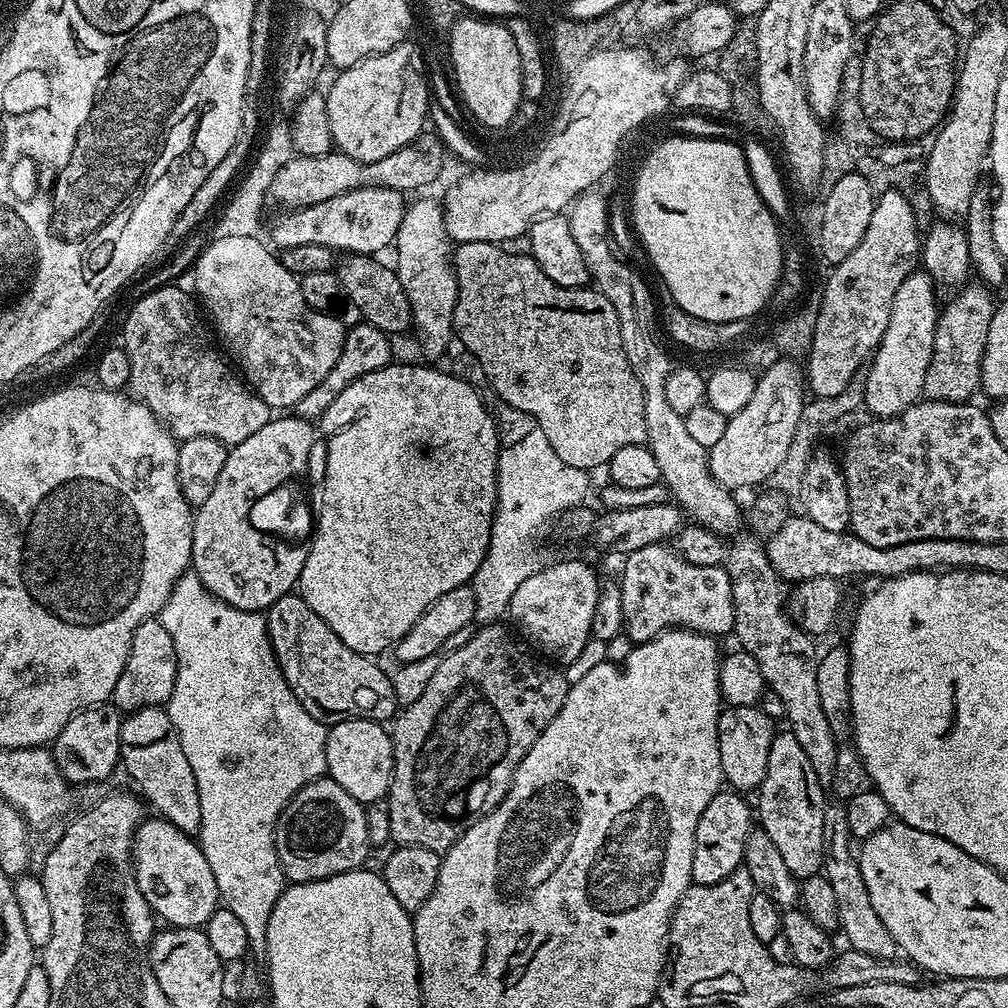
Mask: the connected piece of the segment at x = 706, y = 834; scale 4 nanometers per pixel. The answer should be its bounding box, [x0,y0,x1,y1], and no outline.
[690,790,754,884]

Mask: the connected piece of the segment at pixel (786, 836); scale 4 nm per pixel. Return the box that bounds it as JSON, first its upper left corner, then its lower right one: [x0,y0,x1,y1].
[758,730,826,882]

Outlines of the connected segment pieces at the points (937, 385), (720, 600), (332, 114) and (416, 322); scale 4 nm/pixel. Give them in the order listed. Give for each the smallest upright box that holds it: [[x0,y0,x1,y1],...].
[[923,282,997,404],[618,543,736,645],[324,43,430,164],[394,198,457,362]]

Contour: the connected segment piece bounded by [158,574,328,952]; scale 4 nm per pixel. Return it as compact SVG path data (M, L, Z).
M185 574L172 587L170 598L164 604L158 618L162 622L162 626L166 626L170 638L174 640L174 650L178 660L178 672L174 678L174 692L170 694L166 707L170 722L174 722L176 733L182 742L182 751L185 752L186 759L190 761L190 770L194 770L194 782L198 782L198 802L202 804L202 822L198 833L198 843L202 854L206 854L206 862L210 862L210 871L214 873L214 882L218 882L223 907L230 909L241 920L242 926L246 930L250 952L260 952L260 948L266 950L266 926L270 922L270 910L274 910L274 902L278 902L278 898L286 887L284 871L276 853L276 819L279 818L280 811L288 805L290 798L294 798L294 794L298 794L298 790L302 790L302 786L321 779L327 773L326 738L328 737L328 728L322 721L306 714L306 706L302 706L302 702L298 702L298 698L294 698L294 694L276 661L276 655L268 637L268 621L264 612L238 610L234 606L222 602L214 594L210 594L196 575Z

